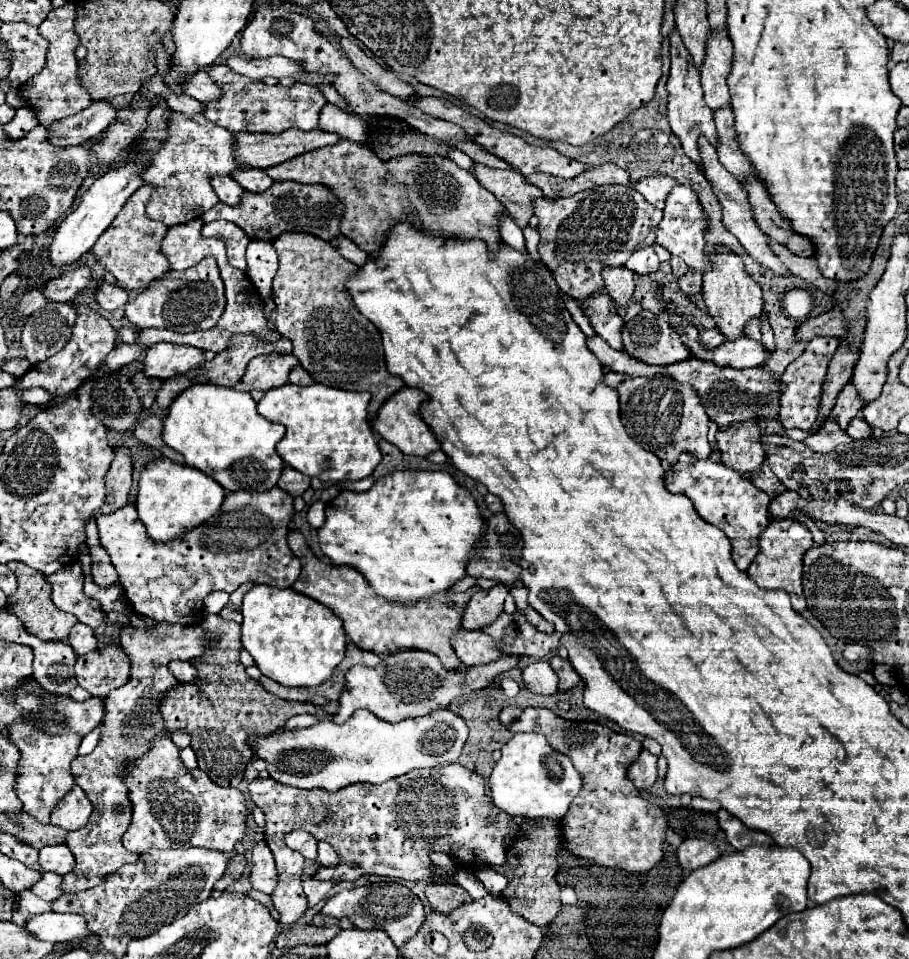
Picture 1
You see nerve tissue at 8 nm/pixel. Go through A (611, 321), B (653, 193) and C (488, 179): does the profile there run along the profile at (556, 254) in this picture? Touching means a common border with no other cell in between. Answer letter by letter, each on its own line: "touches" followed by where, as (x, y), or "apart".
A: touches (591, 296)
B: touches (646, 199)
C: touches (532, 203)

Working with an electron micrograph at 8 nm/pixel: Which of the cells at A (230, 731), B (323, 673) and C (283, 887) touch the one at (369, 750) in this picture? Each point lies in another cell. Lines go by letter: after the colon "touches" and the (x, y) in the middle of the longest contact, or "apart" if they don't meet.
A: touches (258, 736)
B: apart
C: touches (356, 783)

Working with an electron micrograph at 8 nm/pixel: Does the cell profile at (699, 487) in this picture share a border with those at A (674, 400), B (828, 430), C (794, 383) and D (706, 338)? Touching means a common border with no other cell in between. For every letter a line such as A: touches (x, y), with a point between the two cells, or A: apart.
A: touches (691, 455)
B: apart
C: apart
D: apart

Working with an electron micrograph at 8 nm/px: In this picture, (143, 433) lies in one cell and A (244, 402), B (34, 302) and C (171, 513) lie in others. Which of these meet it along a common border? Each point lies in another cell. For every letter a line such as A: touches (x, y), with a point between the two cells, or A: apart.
A: touches (169, 446)
B: apart
C: touches (172, 461)

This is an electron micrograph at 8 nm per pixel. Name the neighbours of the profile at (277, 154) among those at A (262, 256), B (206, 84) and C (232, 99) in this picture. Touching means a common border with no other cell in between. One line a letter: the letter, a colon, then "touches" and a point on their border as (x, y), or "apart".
A: apart
B: apart
C: touches (277, 133)

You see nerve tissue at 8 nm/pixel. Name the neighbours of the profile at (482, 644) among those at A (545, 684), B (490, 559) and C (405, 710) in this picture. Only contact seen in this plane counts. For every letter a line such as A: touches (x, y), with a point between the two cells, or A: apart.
A: apart
B: apart
C: touches (486, 663)

